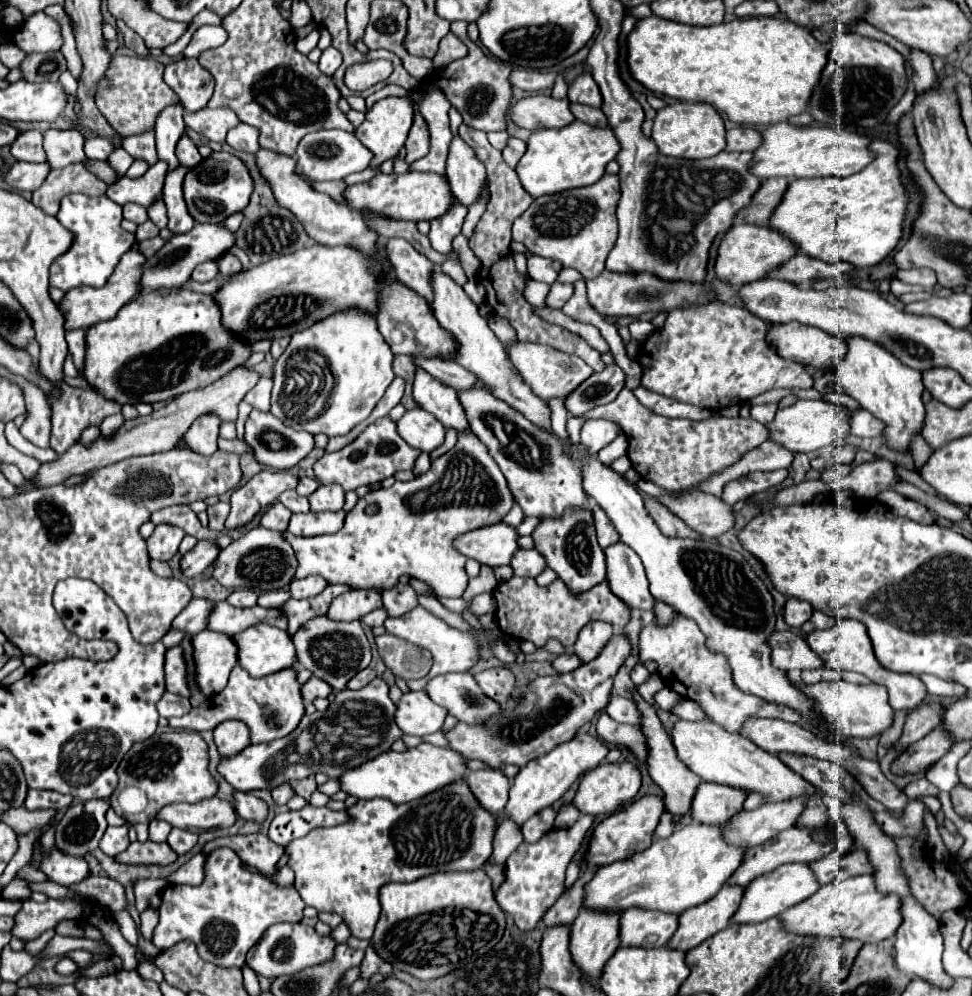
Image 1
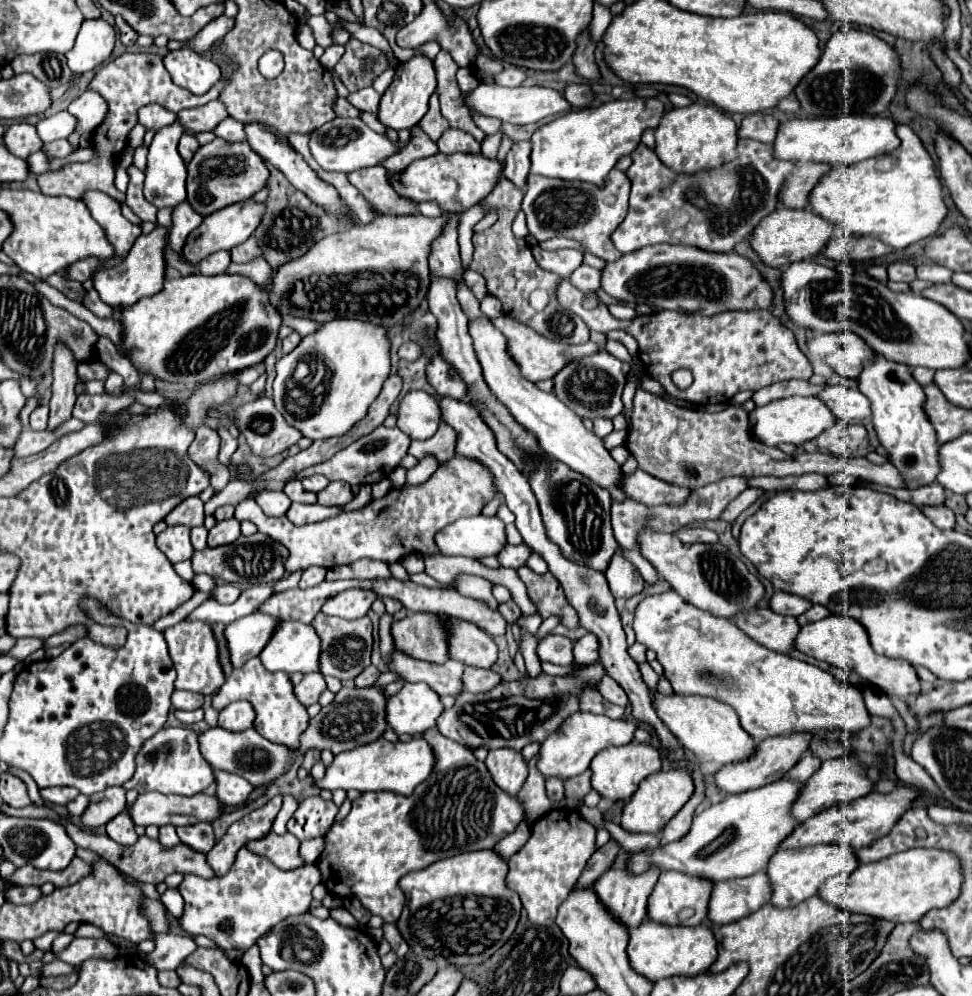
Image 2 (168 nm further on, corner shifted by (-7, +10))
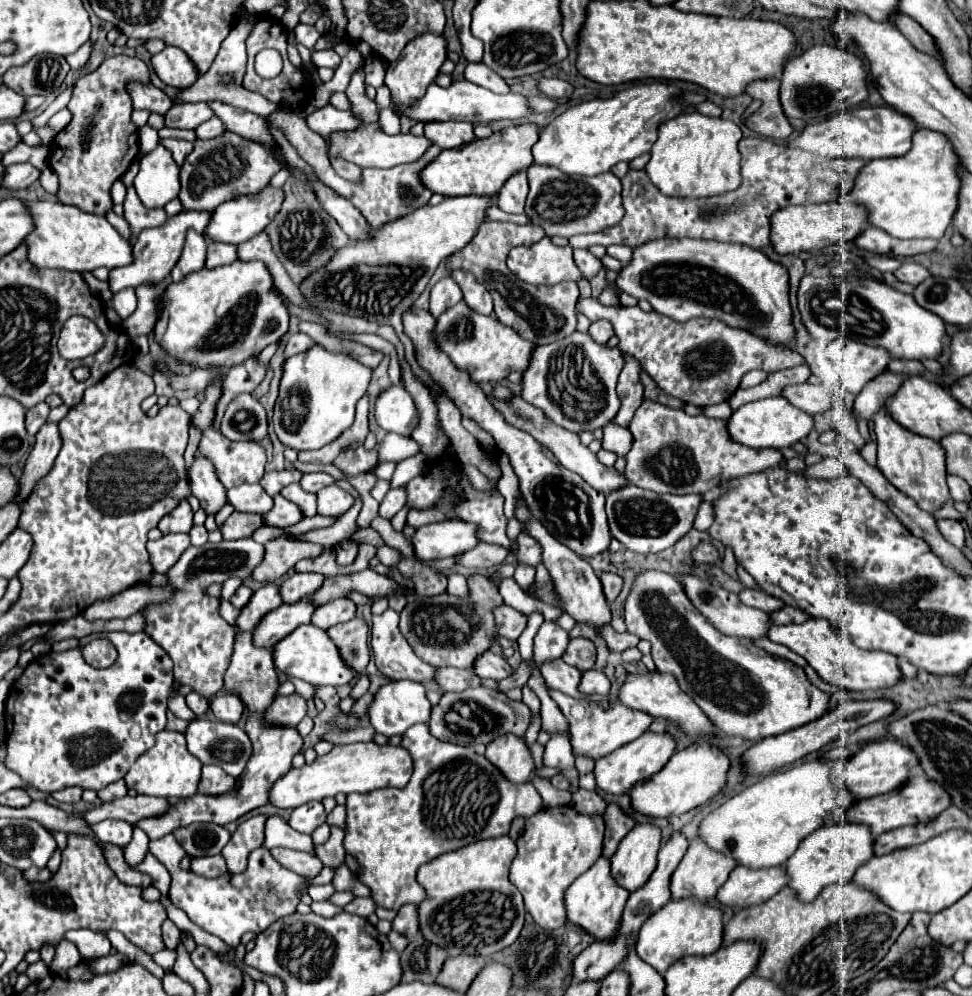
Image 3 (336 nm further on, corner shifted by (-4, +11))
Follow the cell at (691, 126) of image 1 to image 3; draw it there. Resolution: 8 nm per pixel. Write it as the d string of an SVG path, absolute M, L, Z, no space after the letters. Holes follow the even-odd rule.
M685 112L675 120L661 124L659 138L651 148L651 160L645 166L649 180L657 186L657 190L665 196L677 198L711 198L731 190L737 190L741 184L739 174L739 150L737 142L741 140L741 128L723 118L709 118L699 112Z

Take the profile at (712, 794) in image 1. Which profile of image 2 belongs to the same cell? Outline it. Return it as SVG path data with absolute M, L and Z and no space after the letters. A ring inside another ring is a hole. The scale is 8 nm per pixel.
M792 733L786 737L764 739L762 743L758 743L758 751L752 761L744 761L744 765L726 765L716 773L714 781L716 781L718 789L726 795L736 795L736 793L752 791L752 789L758 789L760 785L768 785L768 783L782 779L784 773L788 769L792 769L796 765L796 761L808 751L810 737L812 737L810 733Z

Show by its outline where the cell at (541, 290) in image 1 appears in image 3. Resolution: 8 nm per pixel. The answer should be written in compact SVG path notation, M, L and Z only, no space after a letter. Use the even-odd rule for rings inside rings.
M583 298L577 302L577 310L583 312L591 322L595 320L609 320L613 324L615 336L619 338L619 348L627 354L631 354L635 360L639 360L641 368L653 378L653 382L669 396L679 398L685 404L693 406L711 406L729 400L729 396L739 388L741 376L749 370L765 370L765 372L777 372L785 368L793 368L803 364L805 360L791 348L773 348L771 344L765 344L759 336L753 336L751 332L745 332L741 328L731 328L721 320L709 320L709 318L695 318L689 322L675 322L667 316L661 316L657 312L643 312L639 306L603 306L597 298Z

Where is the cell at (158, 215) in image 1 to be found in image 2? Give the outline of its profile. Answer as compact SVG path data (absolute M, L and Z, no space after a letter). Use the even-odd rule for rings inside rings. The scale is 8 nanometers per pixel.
M174 121L166 127L162 127L150 145L148 153L148 169L146 169L146 181L144 181L144 197L158 209L172 207L186 199L186 163L178 153L178 141L184 133L184 127L180 121Z

